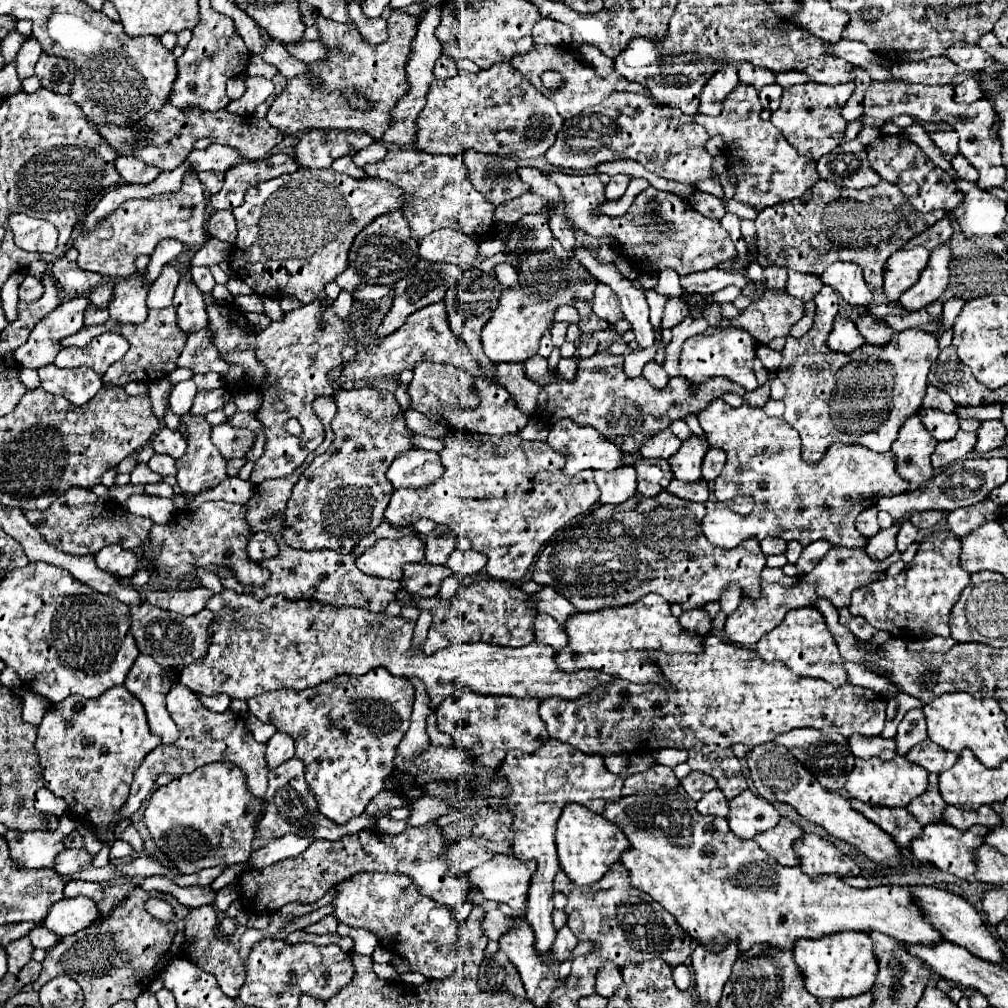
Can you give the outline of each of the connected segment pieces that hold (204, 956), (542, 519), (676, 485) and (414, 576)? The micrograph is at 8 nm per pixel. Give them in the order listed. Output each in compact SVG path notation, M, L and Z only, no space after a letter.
M202 905L198 909L192 909L188 913L188 917L184 919L186 923L186 949L182 953L184 959L188 959L190 963L198 965L198 969L212 973L218 979L218 985L222 991L226 991L226 995L230 997L238 997L238 989L244 983L244 967L242 961L238 957L238 951L234 947L234 943L230 941L230 937L220 935L218 931L218 917L212 905Z
M450 431L440 437L444 449L438 451L442 459L444 473L430 485L422 489L396 489L392 493L390 505L384 513L384 521L392 527L410 525L422 517L432 519L434 523L446 523L454 533L470 537L472 549L482 551L488 557L488 575L500 581L520 581L528 567L534 563L540 547L568 521L580 515L588 515L592 507L598 505L598 487L594 483L592 471L580 471L574 477L560 473L566 459L552 451L544 441L524 441L520 435L482 435L470 431Z
M672 479L668 493L688 501L708 501L708 483L704 479L698 479L698 483L682 483L678 479Z
M426 561L408 563L402 567L402 587L410 591L410 595L418 595L418 599L434 597L440 589L442 579L446 579L452 571L446 565L430 565Z

